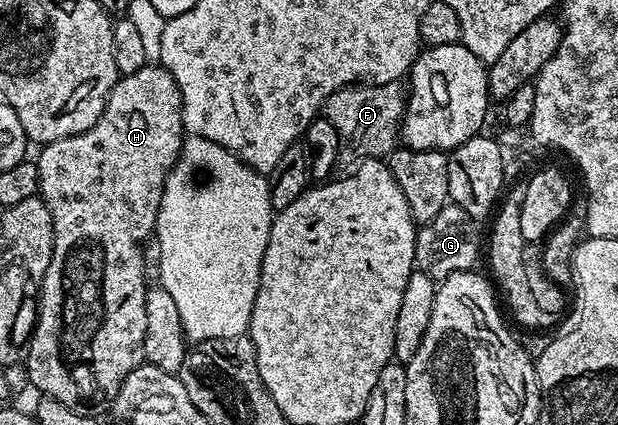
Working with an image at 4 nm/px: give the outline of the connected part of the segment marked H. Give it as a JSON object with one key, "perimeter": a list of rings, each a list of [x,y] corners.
{"perimeter":[[[148,65],[137,69],[137,73],[129,73],[122,76],[115,82],[115,88],[109,93],[105,109],[97,121],[85,133],[65,137],[61,141],[42,144],[37,164],[39,167],[39,192],[38,194],[45,201],[45,205],[51,211],[53,217],[53,257],[49,261],[49,269],[43,278],[43,290],[39,297],[39,309],[35,321],[35,330],[31,332],[31,342],[27,348],[25,368],[27,367],[27,379],[40,392],[40,396],[61,401],[61,405],[69,405],[78,408],[79,399],[75,396],[75,379],[71,376],[71,367],[78,363],[84,363],[91,370],[91,375],[95,378],[95,383],[99,386],[101,394],[107,401],[114,400],[115,394],[121,389],[125,377],[133,373],[145,362],[143,350],[145,349],[145,293],[149,286],[147,280],[147,263],[143,260],[143,243],[155,230],[157,213],[161,205],[161,193],[167,180],[167,174],[179,160],[179,154],[183,148],[185,138],[185,128],[183,126],[183,102],[181,93],[177,89],[177,81],[162,65]]]}

